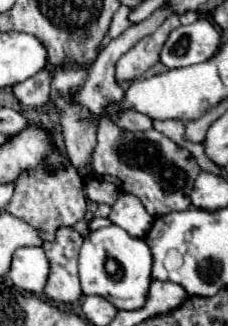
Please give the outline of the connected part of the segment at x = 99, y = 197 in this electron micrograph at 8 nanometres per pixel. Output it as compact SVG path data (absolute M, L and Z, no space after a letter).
M91 178L87 182L87 198L91 202L97 202L97 204L107 204L107 206L113 206L115 200L119 198L119 190L117 186L113 186L111 182L105 182L105 180L97 180L97 178Z

